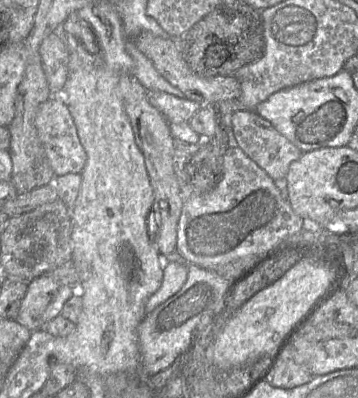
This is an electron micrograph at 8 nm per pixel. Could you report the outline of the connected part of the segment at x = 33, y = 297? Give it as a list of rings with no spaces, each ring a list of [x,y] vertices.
[[[50,274],[42,275],[30,281],[19,309],[17,322],[31,332],[43,328],[42,315],[57,294],[60,286],[61,284]]]

